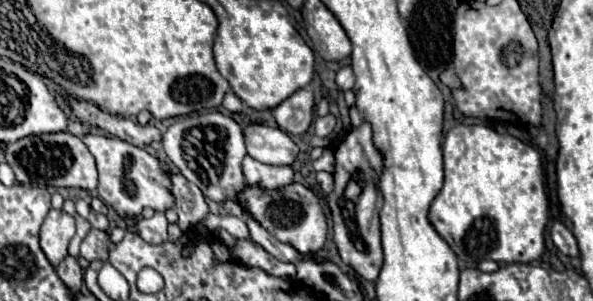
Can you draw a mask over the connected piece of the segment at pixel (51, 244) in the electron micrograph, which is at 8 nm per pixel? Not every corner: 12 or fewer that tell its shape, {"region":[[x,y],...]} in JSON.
{"region":[[49,210],[39,244],[53,268],[67,256],[75,218]]}

